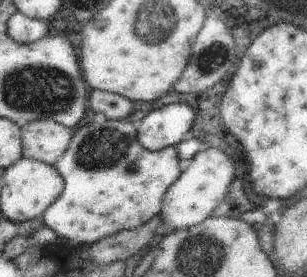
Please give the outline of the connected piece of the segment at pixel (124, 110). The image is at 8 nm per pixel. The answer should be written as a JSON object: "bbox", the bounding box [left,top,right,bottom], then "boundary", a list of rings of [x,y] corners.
{"bbox":[87,89,136,120],"boundary":[[[94,89],[90,99],[87,100],[88,108],[94,112],[104,114],[108,120],[126,120],[135,111],[136,101],[127,99],[122,95]]]}

